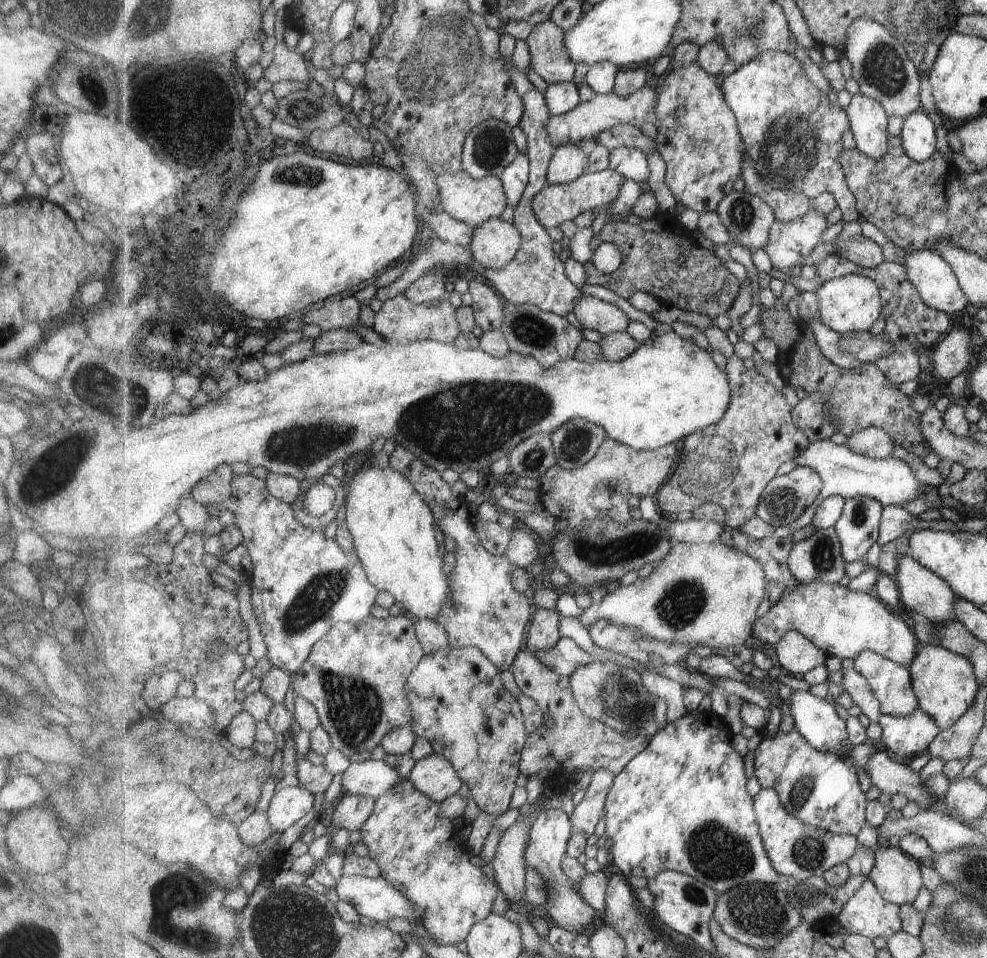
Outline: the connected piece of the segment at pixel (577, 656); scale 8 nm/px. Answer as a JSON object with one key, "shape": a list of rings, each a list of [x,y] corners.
{"shape":[[[561,638],[561,641],[549,651],[537,651],[536,656],[562,676],[571,677],[580,667],[595,662],[589,652],[585,652],[575,640]]]}

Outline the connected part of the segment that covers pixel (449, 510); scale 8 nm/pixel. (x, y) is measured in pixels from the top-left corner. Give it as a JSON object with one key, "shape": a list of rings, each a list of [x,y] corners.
{"shape":[[[398,443],[396,445],[397,448],[389,457],[390,466],[394,470],[401,472],[402,476],[412,482],[413,487],[420,493],[420,496],[423,496],[424,500],[428,502],[436,522],[440,525],[440,530],[445,535],[451,536],[456,542],[456,566],[449,574],[454,592],[450,595],[442,614],[436,619],[436,622],[439,622],[447,630],[450,644],[455,649],[462,647],[479,648],[499,668],[501,673],[509,671],[518,660],[520,653],[525,650],[525,642],[528,642],[527,628],[530,628],[531,618],[533,618],[533,612],[535,612],[531,600],[525,594],[517,592],[513,588],[513,584],[511,584],[513,582],[511,580],[511,572],[517,566],[513,565],[509,558],[505,556],[495,557],[484,548],[476,532],[475,524],[471,524],[471,512],[469,510],[459,510],[461,506],[465,506],[461,502],[463,498],[455,498],[453,496],[451,486],[441,478],[441,472],[424,464],[407,448]]]}

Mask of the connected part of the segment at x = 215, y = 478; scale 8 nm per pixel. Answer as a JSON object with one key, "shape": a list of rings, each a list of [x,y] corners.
{"shape":[[[223,464],[207,476],[192,491],[191,496],[205,507],[209,505],[226,504],[231,498],[232,481],[234,478],[233,470],[229,464]]]}

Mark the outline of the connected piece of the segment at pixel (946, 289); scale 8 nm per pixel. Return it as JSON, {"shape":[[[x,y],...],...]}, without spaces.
{"shape":[[[917,249],[906,253],[904,268],[906,269],[909,281],[917,288],[921,299],[930,307],[936,310],[951,314],[957,314],[967,308],[970,303],[968,297],[961,289],[960,282],[951,265],[944,260],[937,251],[931,249]]]}

